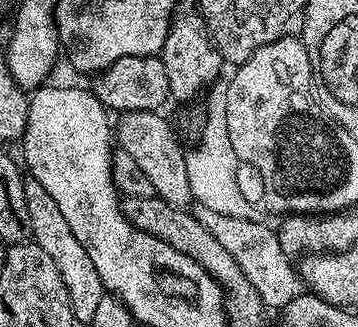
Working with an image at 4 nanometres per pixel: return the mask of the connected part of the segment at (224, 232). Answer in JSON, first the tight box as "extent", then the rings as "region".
{"extent":[192,204,292,311],"region":[[[199,204],[193,207],[192,213],[204,224],[204,228],[208,228],[208,232],[212,232],[212,236],[216,236],[216,240],[220,240],[222,247],[232,252],[232,260],[240,264],[240,272],[244,272],[244,276],[248,276],[252,286],[260,292],[262,303],[271,311],[281,311],[284,307],[284,274],[282,272],[284,272],[284,264],[289,264],[292,258],[284,252],[284,248],[280,248],[277,233],[254,218],[226,216]]]}

